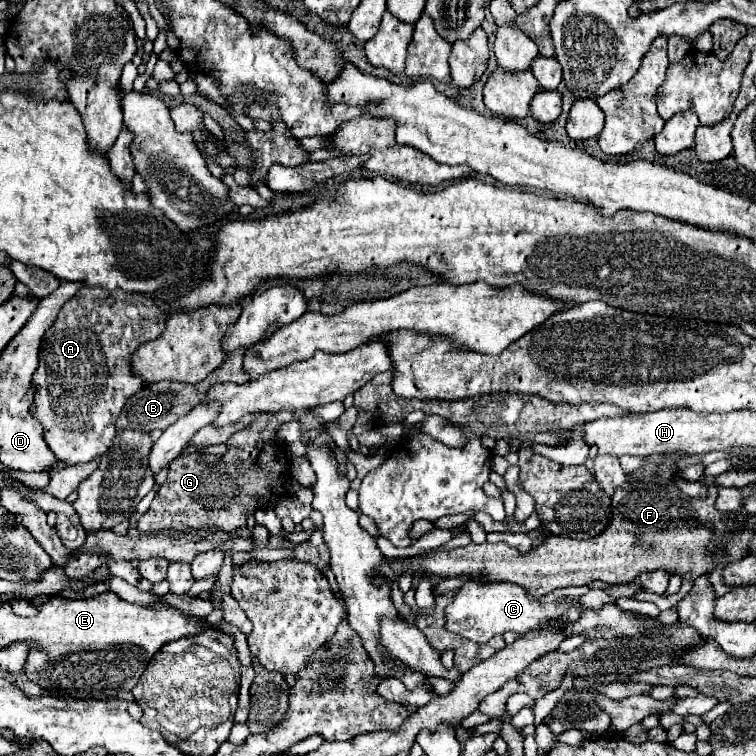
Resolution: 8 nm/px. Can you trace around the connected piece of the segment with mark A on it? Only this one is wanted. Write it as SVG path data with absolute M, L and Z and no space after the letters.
M82 286L80 292L76 292L76 294L62 306L62 310L60 310L56 322L52 324L52 328L50 328L50 330L44 334L44 338L42 338L42 346L40 346L40 364L38 364L38 370L34 372L34 380L32 380L32 382L36 384L36 394L34 394L36 408L34 408L34 412L32 412L32 416L36 416L36 418L40 420L40 424L42 424L42 428L44 428L44 440L46 440L48 448L56 454L56 458L60 458L60 460L68 462L68 466L72 466L72 464L78 464L78 462L90 462L94 456L108 452L108 448L110 448L110 444L112 444L112 440L114 440L114 436L116 436L116 430L114 430L116 416L120 414L120 410L122 410L122 406L126 404L126 400L128 400L136 390L142 388L140 378L136 378L136 376L132 374L132 370L130 370L130 356L132 356L132 352L134 352L140 344L144 344L144 342L148 342L148 340L152 340L152 338L156 338L156 336L160 336L160 332L164 330L166 318L168 318L168 308L166 308L166 304L164 304L162 300L150 298L150 296L140 294L140 292L124 292L124 290L120 290L120 288L116 288L116 290L106 290L106 288L100 288L100 286L96 286L96 288L94 288L94 286Z

